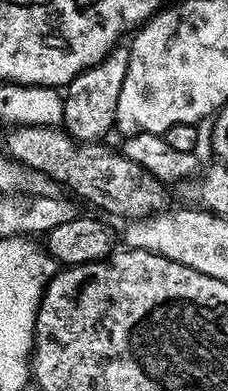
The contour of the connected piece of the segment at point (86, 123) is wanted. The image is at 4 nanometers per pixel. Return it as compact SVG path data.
M125 45L114 47L103 61L99 61L91 69L79 73L64 88L65 104L60 104L63 130L78 143L96 143L104 140L105 134L114 130L119 105L119 89L123 89L123 77L127 77L129 64L129 48Z

